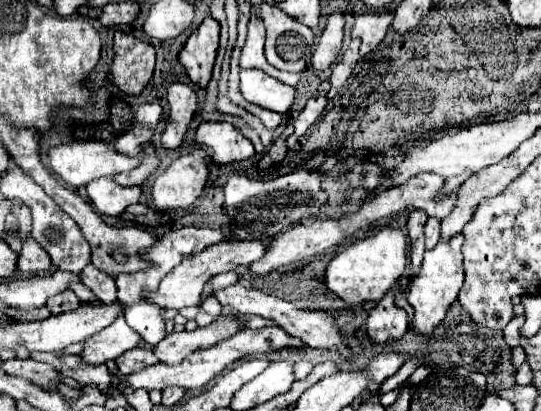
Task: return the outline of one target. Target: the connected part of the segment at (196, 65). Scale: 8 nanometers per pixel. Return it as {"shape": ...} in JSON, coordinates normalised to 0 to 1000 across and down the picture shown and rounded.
{"shape":[[[383,41],[346,95],[342,114],[331,129],[331,148],[346,168],[349,192],[372,217],[379,217],[390,197],[394,153],[405,114],[405,71],[405,56],[394,41]]]}

